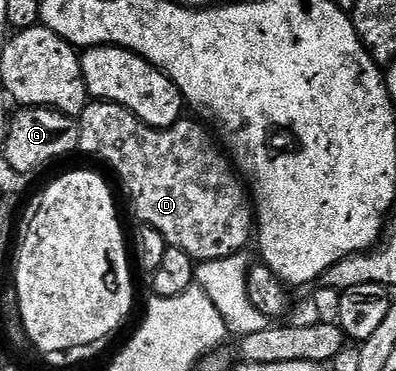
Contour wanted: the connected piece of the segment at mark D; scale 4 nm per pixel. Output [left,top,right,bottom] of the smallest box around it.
[77,101,256,263]

